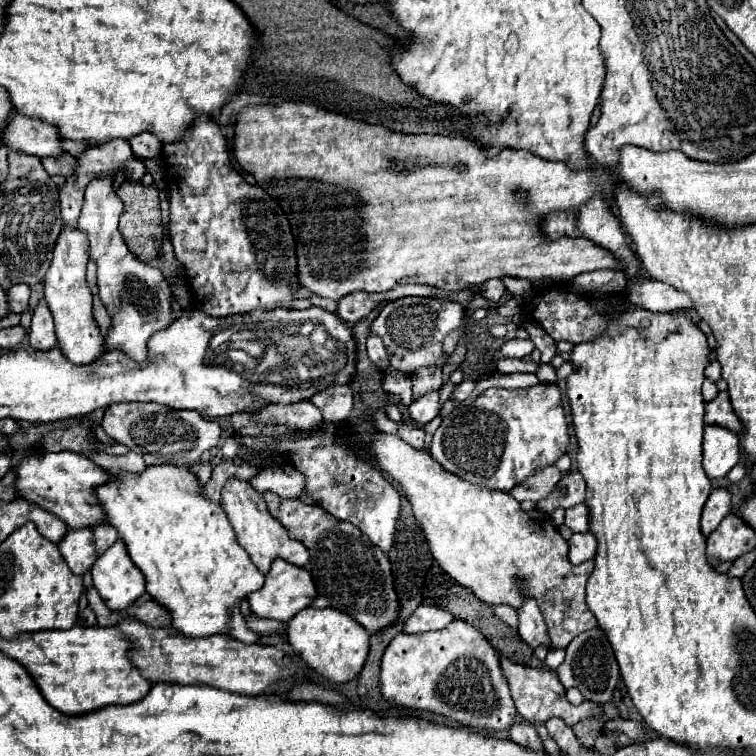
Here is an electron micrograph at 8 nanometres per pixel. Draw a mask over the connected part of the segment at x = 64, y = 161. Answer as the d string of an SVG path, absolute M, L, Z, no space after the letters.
M64 155L60 157L60 161L52 161L52 159L42 159L44 169L48 171L48 175L62 175L62 177L70 177L72 173L76 173L78 169L78 159L72 155Z

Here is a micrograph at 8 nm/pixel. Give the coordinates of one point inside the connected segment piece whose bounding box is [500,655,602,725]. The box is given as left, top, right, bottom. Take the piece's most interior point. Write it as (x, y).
(539, 696)

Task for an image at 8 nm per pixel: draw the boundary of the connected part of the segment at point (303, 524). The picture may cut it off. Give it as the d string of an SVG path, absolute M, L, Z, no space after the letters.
M264 493L264 501L274 519L282 523L292 539L300 539L310 549L310 571L318 595L328 597L330 605L348 613L366 631L378 633L388 627L398 615L398 597L392 583L388 555L352 523L340 521L318 505L308 505L300 499L284 501L276 493Z

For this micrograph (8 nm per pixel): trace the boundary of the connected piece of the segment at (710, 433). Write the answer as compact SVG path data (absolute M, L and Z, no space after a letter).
M708 425L704 429L704 471L710 479L726 477L740 459L738 435L724 427Z

